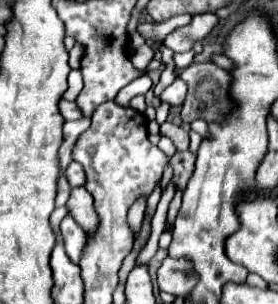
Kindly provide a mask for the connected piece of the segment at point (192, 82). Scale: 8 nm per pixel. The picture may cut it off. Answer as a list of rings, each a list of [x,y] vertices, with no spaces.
[[[191,63],[179,75],[187,85],[187,99],[181,109],[183,121],[203,117],[207,123],[221,121],[233,107],[227,95],[231,77],[213,63]]]

